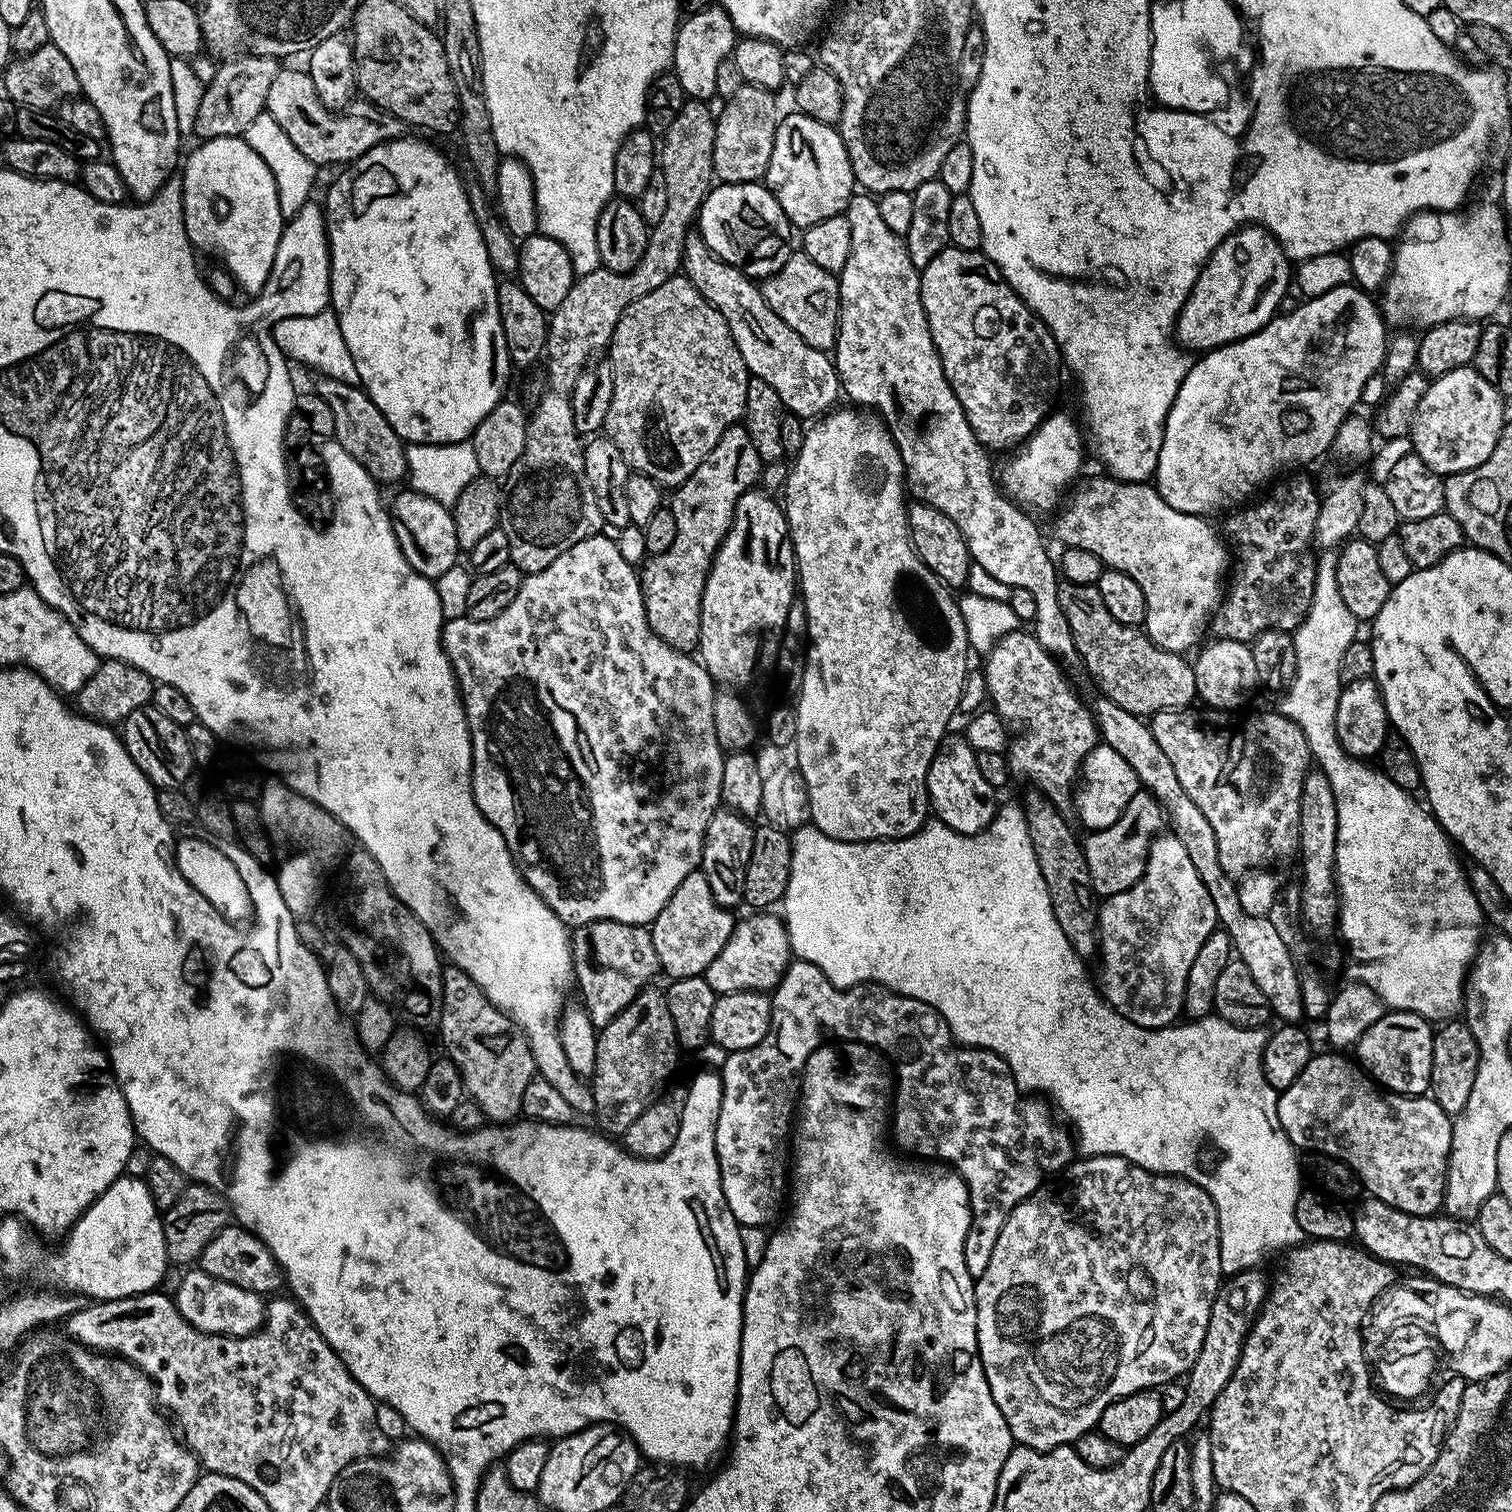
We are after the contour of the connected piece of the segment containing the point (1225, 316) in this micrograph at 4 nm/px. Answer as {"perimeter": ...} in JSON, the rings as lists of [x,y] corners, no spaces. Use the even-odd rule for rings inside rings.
{"perimeter":[[[1241,226],[1236,231],[1231,232],[1221,244],[1212,251],[1212,257],[1209,258],[1208,263],[1200,272],[1199,278],[1196,280],[1196,285],[1192,288],[1192,295],[1188,297],[1187,302],[1184,303],[1184,308],[1180,311],[1178,323],[1174,329],[1174,336],[1177,341],[1185,349],[1193,350],[1192,348],[1200,348],[1199,350],[1211,350],[1213,348],[1220,348],[1224,344],[1232,344],[1235,340],[1246,338],[1250,334],[1260,331],[1273,316],[1277,315],[1280,303],[1284,300],[1284,295],[1287,294],[1288,288],[1290,292],[1290,281],[1294,276],[1294,268],[1290,263],[1290,257],[1287,252],[1276,252],[1276,247],[1280,245],[1280,241],[1263,226]]]}

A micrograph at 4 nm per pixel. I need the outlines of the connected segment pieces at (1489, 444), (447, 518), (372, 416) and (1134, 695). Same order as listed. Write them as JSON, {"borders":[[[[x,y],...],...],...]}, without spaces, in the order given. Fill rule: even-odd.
{"borders":[[[[1475,367],[1450,370],[1450,374],[1435,377],[1429,383],[1426,394],[1422,394],[1422,402],[1418,406],[1418,418],[1414,418],[1411,434],[1413,453],[1416,453],[1426,467],[1440,477],[1453,476],[1482,466],[1482,462],[1490,458],[1506,423],[1503,403],[1505,404],[1505,401],[1498,389],[1490,386],[1490,382],[1486,382],[1486,378],[1482,378],[1482,374],[1478,374]]],[[[415,490],[407,491],[398,493],[393,498],[392,504],[390,500],[392,529],[396,535],[396,541],[412,571],[426,577],[427,580],[439,581],[439,576],[446,575],[455,566],[456,555],[461,555],[462,552],[462,549],[458,546],[458,534],[454,534],[454,518],[452,517],[451,507],[421,492]]],[[[329,376],[317,379],[317,381],[317,384],[314,384],[314,391],[324,399],[326,406],[330,406],[330,411],[334,413],[334,430],[336,431],[334,440],[338,447],[346,450],[346,454],[350,454],[354,462],[359,462],[366,470],[366,474],[370,474],[370,478],[376,480],[377,485],[396,484],[400,479],[403,481],[408,475],[408,454],[405,441],[401,440],[399,434],[392,429],[390,422],[386,422],[382,410],[374,406],[367,392],[357,385],[347,384]]],[[[1062,582],[1058,586],[1058,606],[1062,606],[1062,614],[1067,635],[1072,635],[1072,644],[1084,663],[1084,668],[1096,679],[1099,691],[1108,697],[1110,702],[1118,702],[1122,710],[1130,710],[1130,714],[1151,718],[1159,712],[1175,712],[1189,707],[1196,695],[1196,669],[1191,663],[1184,661],[1179,652],[1167,652],[1157,646],[1139,627],[1118,622],[1110,610],[1102,602],[1102,594],[1098,594],[1094,584],[1070,584]]]]}

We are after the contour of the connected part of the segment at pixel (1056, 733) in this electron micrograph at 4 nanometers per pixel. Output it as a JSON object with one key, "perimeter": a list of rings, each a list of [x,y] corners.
{"perimeter":[[[1024,630],[1001,637],[987,653],[984,680],[996,703],[993,704],[995,711],[1005,721],[1021,720],[1028,727],[1028,744],[1013,743],[1007,749],[1009,769],[1015,775],[1017,772],[1025,776],[1032,783],[1029,785],[1035,786],[1057,806],[1064,806],[1067,800],[1069,803],[1073,799],[1074,781],[1081,764],[1098,743],[1096,718],[1091,707],[1076,697],[1055,658],[1039,643],[1043,644],[1035,635],[1027,636]]]}

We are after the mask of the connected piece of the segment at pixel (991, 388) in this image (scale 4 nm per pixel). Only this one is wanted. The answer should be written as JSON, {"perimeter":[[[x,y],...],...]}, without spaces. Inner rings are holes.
{"perimeter":[[[944,248],[942,254],[921,271],[920,293],[942,370],[974,434],[989,450],[1019,449],[1048,419],[1053,411],[1052,403],[1060,392],[1062,357],[1052,332],[1024,305],[1023,298],[1009,286],[999,266],[980,250]]]}

